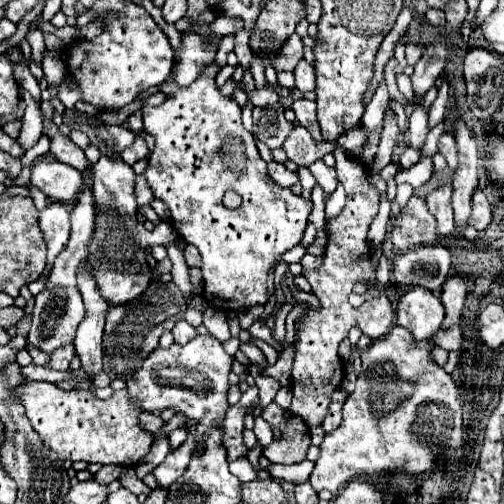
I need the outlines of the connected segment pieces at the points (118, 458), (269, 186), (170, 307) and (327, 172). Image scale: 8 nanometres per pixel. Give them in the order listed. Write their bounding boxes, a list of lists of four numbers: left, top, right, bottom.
[[15,382,155,466],[141,60,313,310],[103,282,187,380],[309,160,339,196]]

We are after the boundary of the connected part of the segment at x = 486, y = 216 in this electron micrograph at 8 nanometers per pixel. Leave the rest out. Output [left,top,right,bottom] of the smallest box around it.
[469,188,491,232]

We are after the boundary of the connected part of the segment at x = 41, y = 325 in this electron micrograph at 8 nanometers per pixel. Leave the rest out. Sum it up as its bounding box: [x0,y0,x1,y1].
[29,286,85,354]

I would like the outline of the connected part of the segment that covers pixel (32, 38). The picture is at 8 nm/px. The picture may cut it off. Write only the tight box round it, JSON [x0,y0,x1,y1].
[27,26,45,62]

